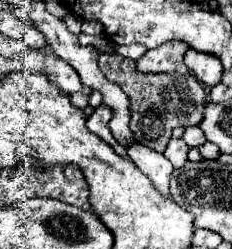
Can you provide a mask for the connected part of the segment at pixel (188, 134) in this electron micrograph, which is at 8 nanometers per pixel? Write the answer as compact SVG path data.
M186 127L182 139L186 141L188 147L200 147L200 145L206 143L206 137L204 137L204 133L202 133L200 127Z

